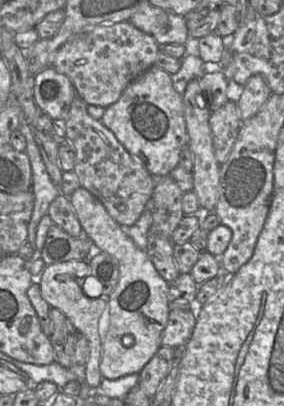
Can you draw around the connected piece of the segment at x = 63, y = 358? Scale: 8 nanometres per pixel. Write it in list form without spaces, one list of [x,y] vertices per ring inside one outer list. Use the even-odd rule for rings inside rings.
[[[50,309],[50,341],[55,353],[55,362],[64,368],[74,366],[74,350],[77,341],[77,330],[59,309]]]

